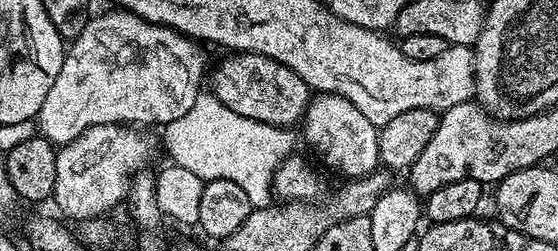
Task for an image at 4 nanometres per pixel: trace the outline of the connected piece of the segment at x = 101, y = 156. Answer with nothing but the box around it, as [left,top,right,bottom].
[51,124,152,219]

